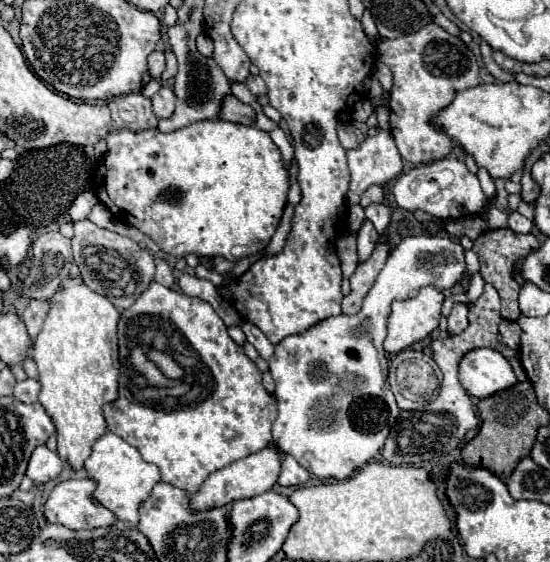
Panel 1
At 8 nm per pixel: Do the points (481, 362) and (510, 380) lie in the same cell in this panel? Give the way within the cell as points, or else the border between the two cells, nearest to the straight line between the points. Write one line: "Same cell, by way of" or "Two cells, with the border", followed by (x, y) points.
Same cell, by way of (496, 372)

